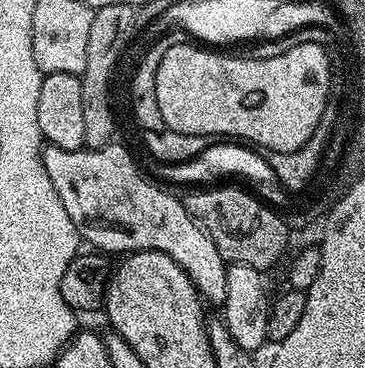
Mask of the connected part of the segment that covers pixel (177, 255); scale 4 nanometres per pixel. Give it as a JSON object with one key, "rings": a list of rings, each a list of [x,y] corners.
{"rings":[[[45,144],[40,158],[50,183],[54,183],[54,191],[58,191],[58,199],[62,199],[62,207],[66,207],[66,215],[70,215],[77,233],[92,244],[89,246],[93,250],[108,255],[127,255],[138,249],[162,251],[186,271],[209,306],[223,306],[228,265],[218,247],[214,247],[214,239],[189,215],[183,200],[166,195],[155,180],[147,181],[140,174],[139,164],[103,146],[71,153]]]}

